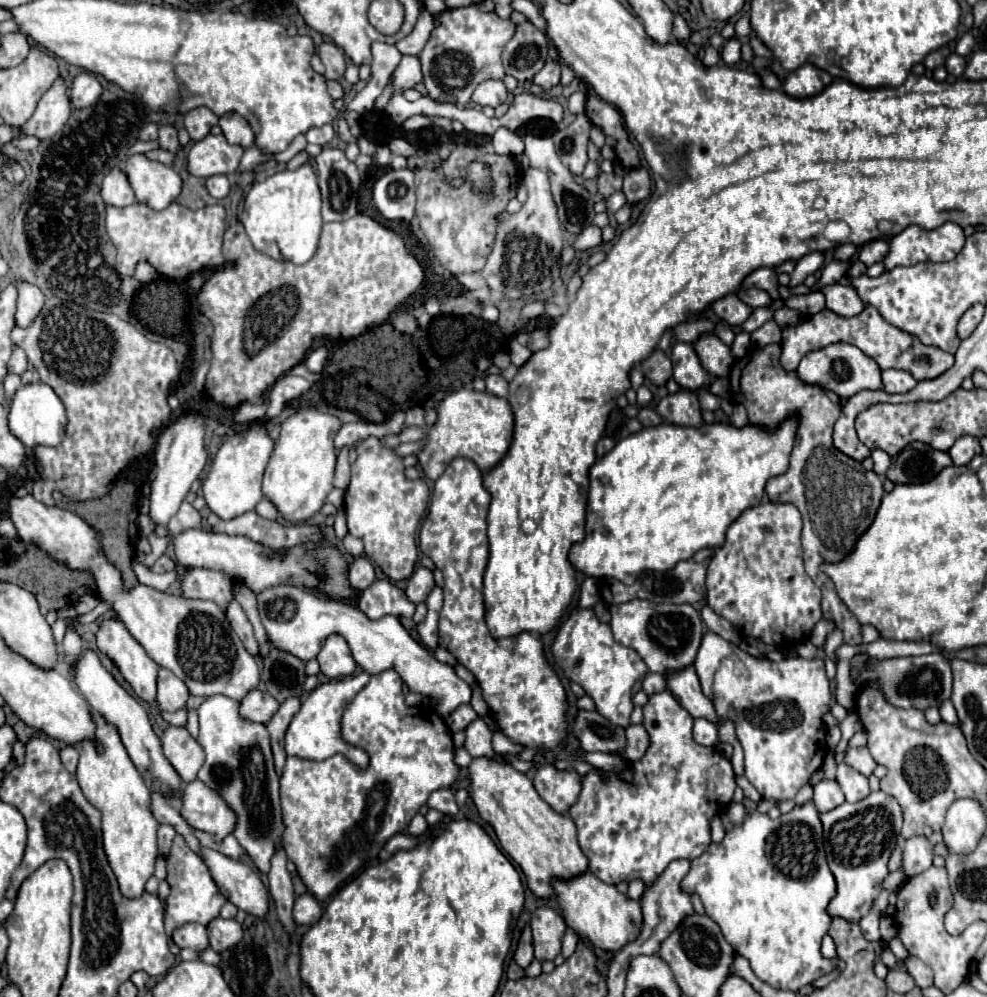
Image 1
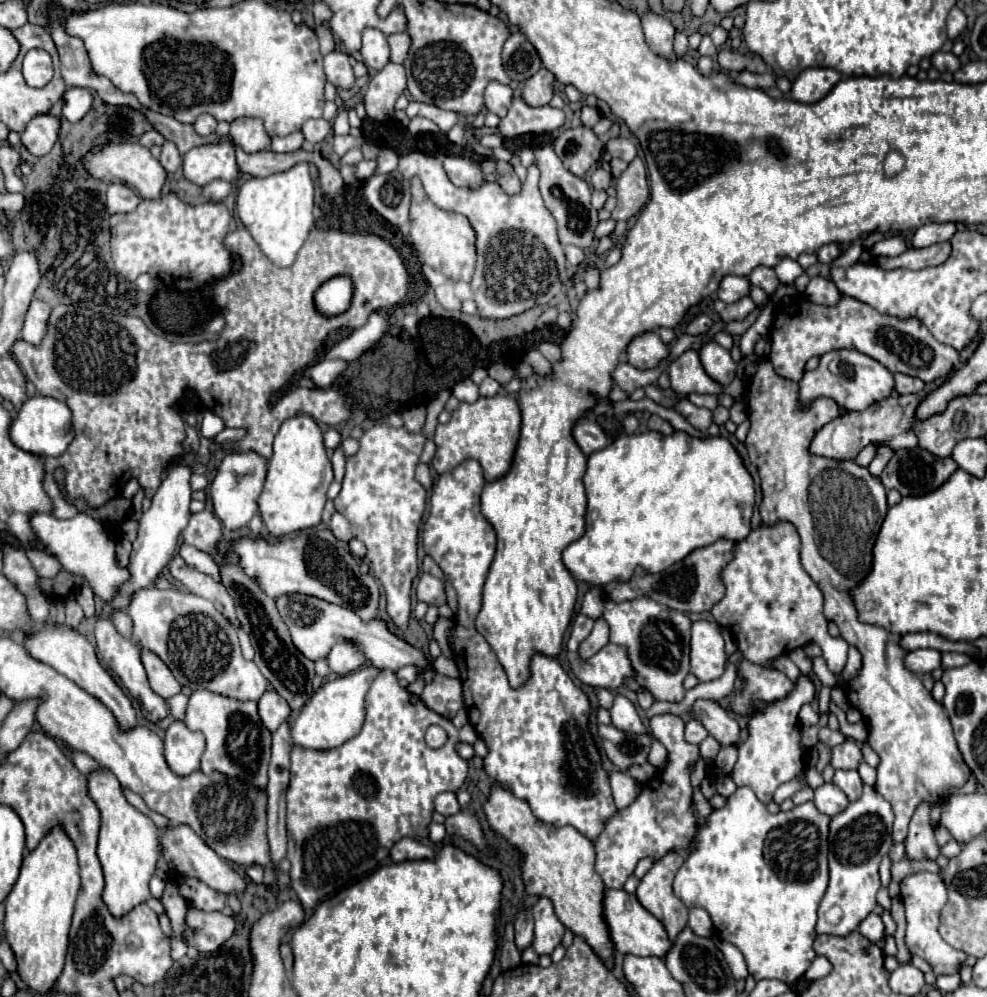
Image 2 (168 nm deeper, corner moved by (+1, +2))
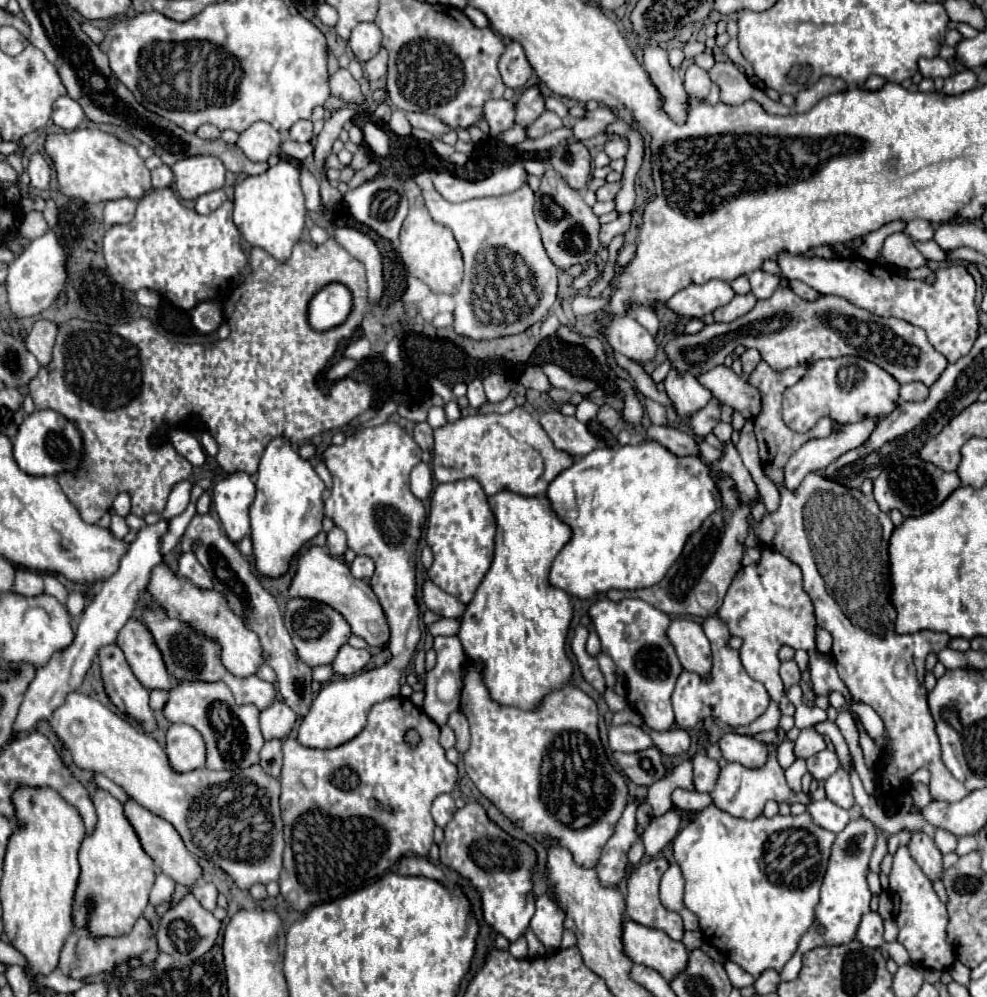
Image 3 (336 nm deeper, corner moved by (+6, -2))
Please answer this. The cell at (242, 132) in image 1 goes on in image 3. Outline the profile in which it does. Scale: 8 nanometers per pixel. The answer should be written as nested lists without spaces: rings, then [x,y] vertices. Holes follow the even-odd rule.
[[[267,122],[251,124],[245,132],[239,134],[237,140],[237,146],[243,150],[243,154],[249,160],[257,162],[269,160],[269,156],[279,150],[279,144],[281,144],[281,134]]]

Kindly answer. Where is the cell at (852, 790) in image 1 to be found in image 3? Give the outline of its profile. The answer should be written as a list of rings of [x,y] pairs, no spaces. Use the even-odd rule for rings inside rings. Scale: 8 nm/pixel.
[[[839,768],[835,774],[831,774],[827,780],[825,780],[825,792],[827,792],[827,798],[831,802],[835,802],[837,806],[849,810],[855,802],[853,802],[853,794],[851,794],[851,782],[849,782],[849,774]]]

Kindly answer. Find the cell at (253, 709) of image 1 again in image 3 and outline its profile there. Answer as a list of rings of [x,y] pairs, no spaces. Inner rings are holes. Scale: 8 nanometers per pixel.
[[[275,700],[269,708],[261,710],[259,714],[259,724],[261,724],[261,732],[265,740],[287,738],[295,722],[297,722],[295,712],[283,700]]]

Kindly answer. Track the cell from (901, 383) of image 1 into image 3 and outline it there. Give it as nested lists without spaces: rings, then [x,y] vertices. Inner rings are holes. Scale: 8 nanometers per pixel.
[[[911,382],[911,384],[903,384],[899,390],[899,402],[921,402],[925,400],[929,394],[929,388],[921,382]]]

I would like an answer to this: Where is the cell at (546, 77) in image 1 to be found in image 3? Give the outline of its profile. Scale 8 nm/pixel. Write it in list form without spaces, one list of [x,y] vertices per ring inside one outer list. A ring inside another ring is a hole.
[[[529,86],[517,100],[515,104],[517,108],[517,118],[515,122],[521,124],[523,128],[529,126],[533,120],[537,120],[541,116],[541,112],[545,110],[545,100],[543,100],[543,94],[539,90],[539,86]]]

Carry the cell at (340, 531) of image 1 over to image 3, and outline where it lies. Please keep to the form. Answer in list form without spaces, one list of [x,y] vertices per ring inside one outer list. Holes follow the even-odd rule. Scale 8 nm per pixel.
[[[333,526],[329,532],[327,532],[327,550],[333,554],[333,556],[343,556],[343,552],[347,550],[347,540],[345,540],[345,532],[337,526]]]

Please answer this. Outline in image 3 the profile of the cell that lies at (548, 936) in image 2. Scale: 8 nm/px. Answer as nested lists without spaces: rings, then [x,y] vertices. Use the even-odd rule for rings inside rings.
[[[551,894],[537,898],[537,912],[531,918],[531,930],[547,950],[559,948],[563,936],[563,918],[565,914],[551,898]]]

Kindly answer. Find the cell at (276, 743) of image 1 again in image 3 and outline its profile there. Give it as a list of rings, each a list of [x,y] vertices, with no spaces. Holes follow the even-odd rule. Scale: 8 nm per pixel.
[[[269,740],[261,748],[261,768],[273,778],[281,776],[281,764],[283,764],[283,754],[281,754],[281,740]]]

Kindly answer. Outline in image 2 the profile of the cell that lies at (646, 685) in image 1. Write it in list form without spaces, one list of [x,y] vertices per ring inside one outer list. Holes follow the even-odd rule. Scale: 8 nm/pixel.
[[[688,720],[688,724],[686,724],[686,732],[684,732],[684,738],[690,742],[690,744],[700,744],[704,738],[708,736],[708,732],[706,732],[706,728],[698,722],[698,720]]]

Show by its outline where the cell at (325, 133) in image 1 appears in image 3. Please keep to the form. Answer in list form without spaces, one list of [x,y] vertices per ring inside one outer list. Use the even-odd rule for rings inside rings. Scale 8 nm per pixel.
[[[299,120],[291,126],[291,130],[287,132],[287,136],[295,142],[301,142],[301,144],[309,144],[313,142],[315,134],[313,134],[313,122],[311,120]]]

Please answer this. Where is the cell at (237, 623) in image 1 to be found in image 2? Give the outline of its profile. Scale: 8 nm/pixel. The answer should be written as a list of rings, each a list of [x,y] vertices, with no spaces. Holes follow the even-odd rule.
[[[174,556],[174,558],[170,560],[170,574],[172,574],[188,592],[198,594],[198,596],[210,600],[210,602],[216,606],[218,612],[222,612],[230,622],[234,622],[236,626],[240,626],[238,620],[236,620],[236,610],[234,610],[234,602],[230,600],[230,594],[228,594],[226,588],[224,588],[220,582],[216,582],[212,576],[208,576],[208,574],[204,574],[204,572],[198,572],[194,566],[188,566],[180,556]]]

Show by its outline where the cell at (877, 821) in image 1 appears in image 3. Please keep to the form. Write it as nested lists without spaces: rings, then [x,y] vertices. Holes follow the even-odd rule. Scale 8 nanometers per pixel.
[[[867,818],[851,820],[835,838],[827,872],[821,884],[821,900],[815,906],[815,922],[809,928],[809,934],[805,932],[800,939],[796,953],[784,966],[780,973],[781,981],[791,981],[797,978],[802,968],[802,957],[805,952],[817,948],[817,946],[839,946],[847,944],[855,938],[857,926],[861,922],[861,916],[869,912],[871,902],[871,890],[867,886],[867,872],[869,872],[869,858],[875,848],[877,840],[877,828]]]

